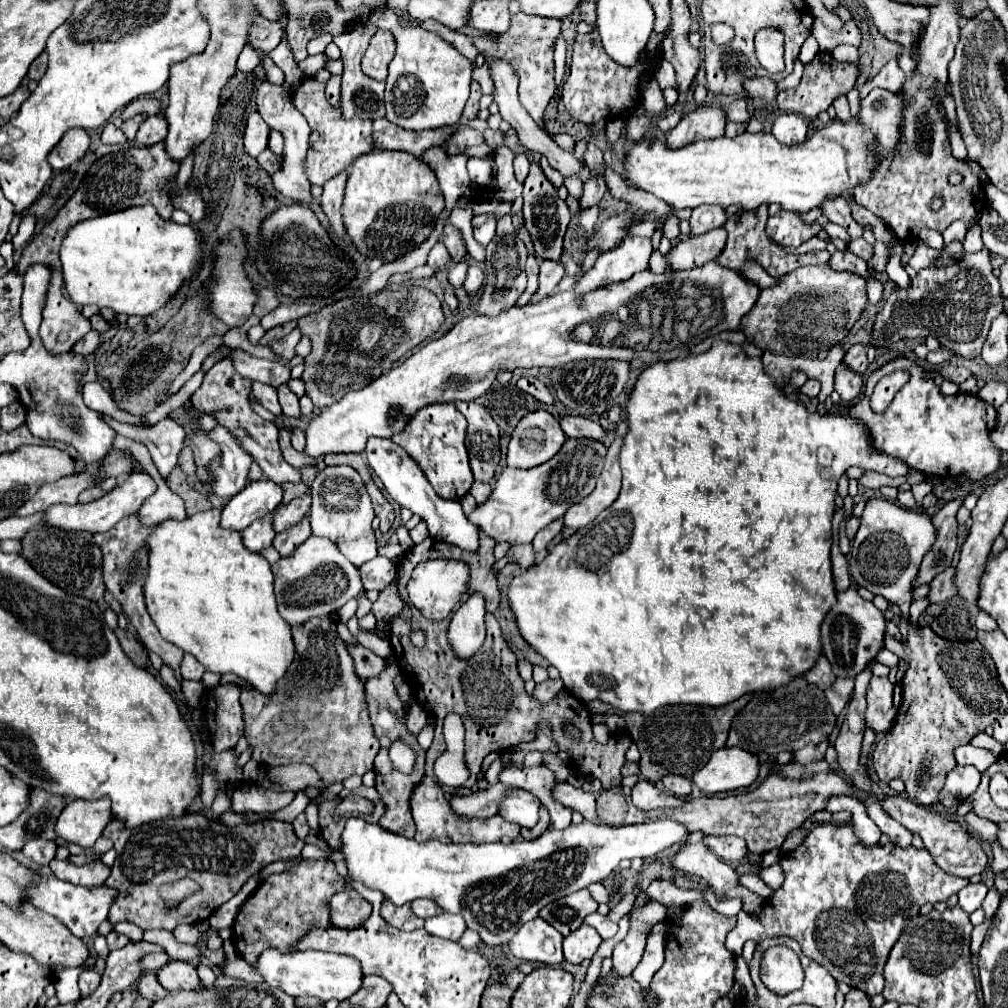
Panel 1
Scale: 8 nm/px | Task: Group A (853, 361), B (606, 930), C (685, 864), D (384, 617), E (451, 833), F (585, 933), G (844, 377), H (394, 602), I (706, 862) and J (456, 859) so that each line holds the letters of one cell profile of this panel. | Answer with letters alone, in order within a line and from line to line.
A
B
C I
D H
E
F
G
J

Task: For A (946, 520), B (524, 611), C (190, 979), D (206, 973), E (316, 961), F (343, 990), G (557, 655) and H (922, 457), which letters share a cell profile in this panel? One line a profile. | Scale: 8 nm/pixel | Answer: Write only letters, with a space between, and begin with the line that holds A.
A
B G
C
D
E F
H

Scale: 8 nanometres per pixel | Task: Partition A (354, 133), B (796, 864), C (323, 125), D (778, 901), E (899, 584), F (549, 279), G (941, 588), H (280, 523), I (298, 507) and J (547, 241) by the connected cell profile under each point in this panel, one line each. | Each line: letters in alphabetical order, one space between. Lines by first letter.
A C
B D
E
F
G
H I
J

